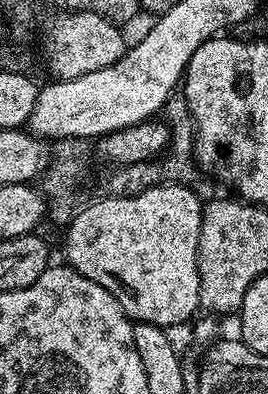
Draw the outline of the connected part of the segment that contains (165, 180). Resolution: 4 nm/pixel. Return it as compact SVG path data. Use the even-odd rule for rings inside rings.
M172 95L165 105L165 123L169 129L169 143L165 151L154 160L141 160L136 164L124 164L114 169L110 191L116 196L136 196L158 184L180 184L206 197L207 184L195 158L195 123L182 95ZM203 175L203 176L202 176Z

